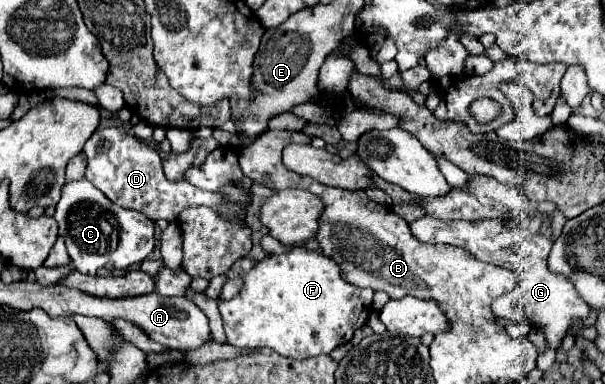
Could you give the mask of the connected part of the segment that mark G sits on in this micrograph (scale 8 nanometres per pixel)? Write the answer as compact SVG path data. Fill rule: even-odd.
M421 217L409 223L409 231L421 241L431 245L453 245L469 251L479 261L499 265L511 269L519 275L519 281L513 291L501 295L491 303L491 311L497 317L505 317L517 321L515 311L519 309L529 321L535 321L539 329L545 333L547 345L557 349L567 335L571 321L589 317L589 307L577 295L571 281L563 279L563 275L555 275L547 269L547 257L553 247L549 223L541 217L531 217L527 221L527 229L517 229L517 225L505 225L501 219L485 219L485 221L441 221L435 217Z

